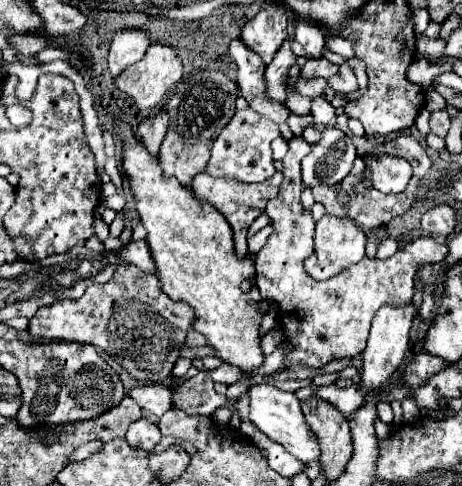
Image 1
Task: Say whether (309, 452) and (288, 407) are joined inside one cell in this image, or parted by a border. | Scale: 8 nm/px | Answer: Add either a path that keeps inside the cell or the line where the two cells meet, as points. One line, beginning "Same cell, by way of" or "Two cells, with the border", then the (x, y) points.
Same cell, by way of (292, 429)

